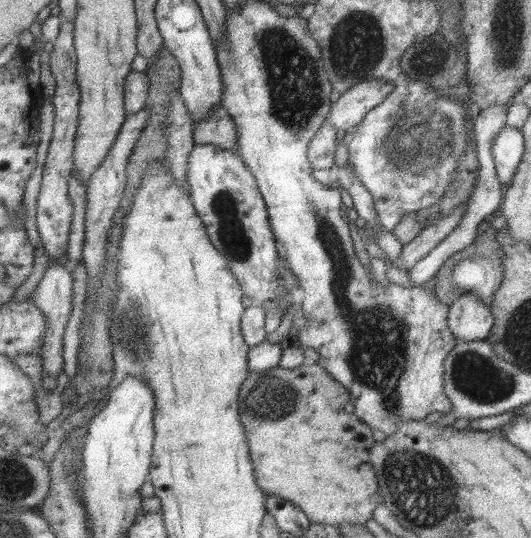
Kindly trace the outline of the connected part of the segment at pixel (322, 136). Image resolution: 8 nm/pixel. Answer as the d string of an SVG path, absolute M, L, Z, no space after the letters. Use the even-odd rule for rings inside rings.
M324 120L307 147L307 159L312 170L330 170L334 165L335 134L335 128L329 127L327 120Z

